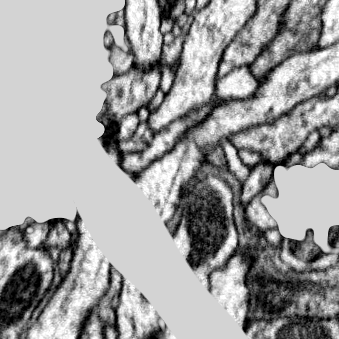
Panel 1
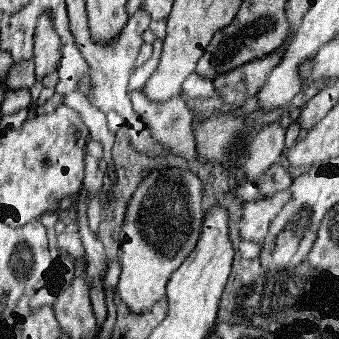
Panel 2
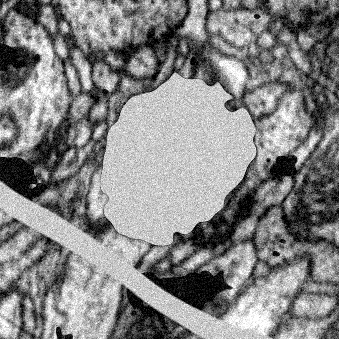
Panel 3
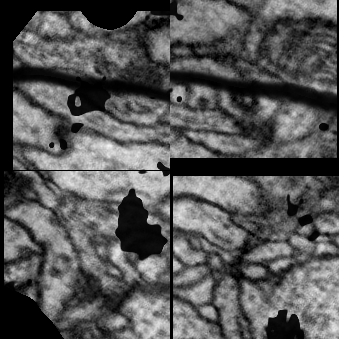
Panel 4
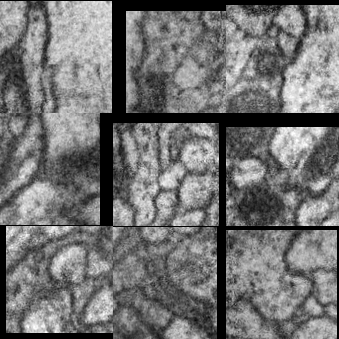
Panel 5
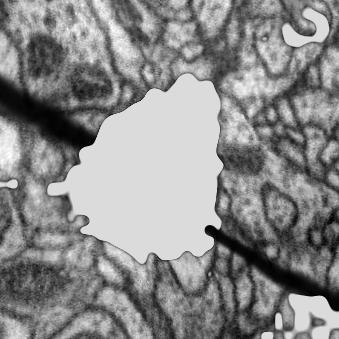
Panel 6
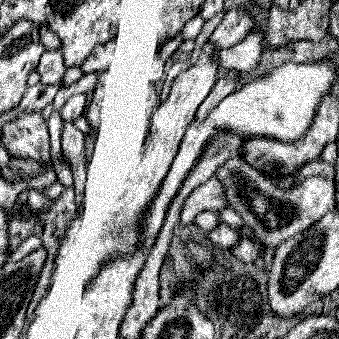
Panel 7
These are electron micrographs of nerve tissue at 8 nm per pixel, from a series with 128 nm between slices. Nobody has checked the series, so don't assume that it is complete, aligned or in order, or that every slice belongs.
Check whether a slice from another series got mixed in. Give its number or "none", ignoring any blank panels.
5

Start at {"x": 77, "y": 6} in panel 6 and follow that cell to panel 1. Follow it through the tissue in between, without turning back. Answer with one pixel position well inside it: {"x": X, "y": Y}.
{"x": 272, "y": 2}

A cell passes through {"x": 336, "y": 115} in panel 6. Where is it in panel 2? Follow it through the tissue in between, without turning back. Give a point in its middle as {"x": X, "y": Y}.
{"x": 22, "y": 76}

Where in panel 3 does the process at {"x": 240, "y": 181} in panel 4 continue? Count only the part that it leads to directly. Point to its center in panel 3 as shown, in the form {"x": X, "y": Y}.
{"x": 82, "y": 309}

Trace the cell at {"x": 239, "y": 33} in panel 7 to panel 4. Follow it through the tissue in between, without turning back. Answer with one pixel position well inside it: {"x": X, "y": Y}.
{"x": 331, "y": 223}

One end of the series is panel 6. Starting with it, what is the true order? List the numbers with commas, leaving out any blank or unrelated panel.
6, 2, 1, 7, 4, 3

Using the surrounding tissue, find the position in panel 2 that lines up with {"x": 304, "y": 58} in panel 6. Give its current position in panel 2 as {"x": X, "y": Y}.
{"x": 16, "y": 37}

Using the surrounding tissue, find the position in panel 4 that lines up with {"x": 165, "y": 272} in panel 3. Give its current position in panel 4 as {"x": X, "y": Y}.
{"x": 142, "y": 114}

